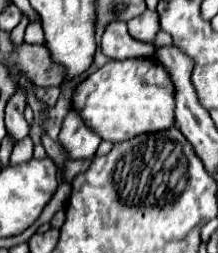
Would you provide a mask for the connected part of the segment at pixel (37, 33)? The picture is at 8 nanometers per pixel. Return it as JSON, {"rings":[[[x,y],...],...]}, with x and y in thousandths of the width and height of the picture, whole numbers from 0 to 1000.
{"rings":[[[142,87],[142,95],[124,103],[115,166],[142,166],[142,174],[197,174],[197,111],[179,103],[179,87]]]}

